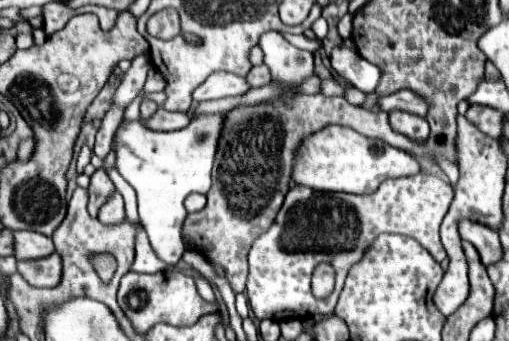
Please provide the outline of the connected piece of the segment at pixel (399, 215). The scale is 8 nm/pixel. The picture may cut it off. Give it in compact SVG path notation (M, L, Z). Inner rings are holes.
M432 174L384 180L372 194L316 192L308 186L292 186L274 224L260 234L248 254L250 276L246 294L250 308L258 320L290 320L310 318L314 314L334 314L338 294L344 286L348 270L362 260L364 252L380 234L408 234L416 238L436 262L446 258L440 244L440 224L454 198L454 188ZM318 264L330 264L336 270L334 292L326 298L312 294L312 272Z

